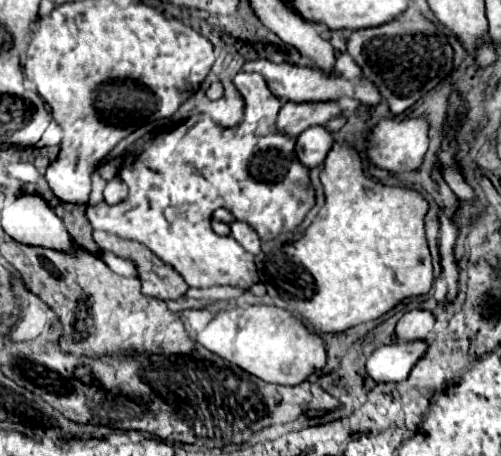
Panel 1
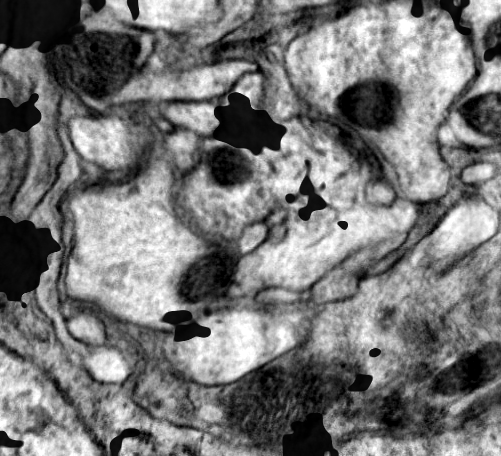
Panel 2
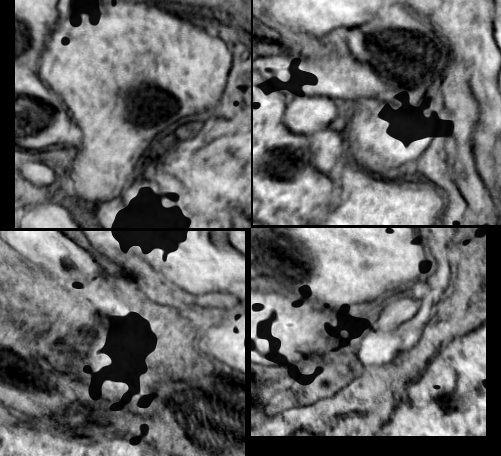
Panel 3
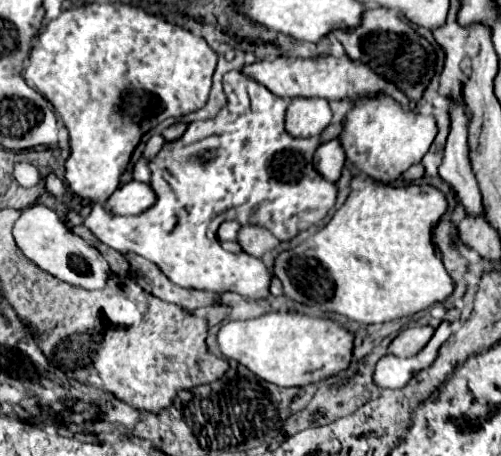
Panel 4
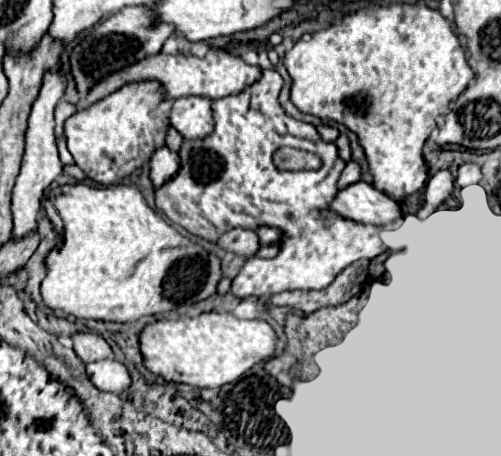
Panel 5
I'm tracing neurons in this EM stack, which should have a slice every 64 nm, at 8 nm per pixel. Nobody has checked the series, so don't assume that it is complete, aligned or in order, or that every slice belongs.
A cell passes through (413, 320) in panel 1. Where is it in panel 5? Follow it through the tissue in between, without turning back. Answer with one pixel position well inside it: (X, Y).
(91, 348)

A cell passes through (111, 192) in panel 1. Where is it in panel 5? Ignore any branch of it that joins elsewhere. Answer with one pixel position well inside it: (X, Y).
(362, 203)

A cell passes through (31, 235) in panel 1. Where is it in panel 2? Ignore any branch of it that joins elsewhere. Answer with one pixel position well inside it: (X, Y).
(470, 224)

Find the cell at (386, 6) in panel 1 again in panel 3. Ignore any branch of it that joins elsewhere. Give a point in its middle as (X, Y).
(317, 5)

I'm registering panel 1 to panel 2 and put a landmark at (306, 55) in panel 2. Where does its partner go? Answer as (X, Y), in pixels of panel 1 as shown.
(194, 55)

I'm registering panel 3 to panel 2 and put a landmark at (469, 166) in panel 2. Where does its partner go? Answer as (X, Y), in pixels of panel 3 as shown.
(46, 166)

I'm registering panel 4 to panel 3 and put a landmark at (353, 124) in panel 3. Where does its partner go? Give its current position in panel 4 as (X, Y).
(351, 127)

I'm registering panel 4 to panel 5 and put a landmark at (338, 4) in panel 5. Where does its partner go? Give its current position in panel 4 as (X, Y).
(162, 4)

